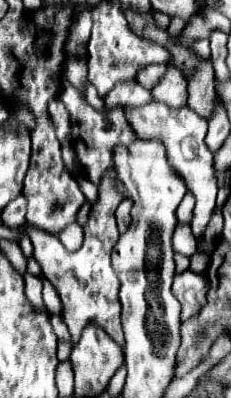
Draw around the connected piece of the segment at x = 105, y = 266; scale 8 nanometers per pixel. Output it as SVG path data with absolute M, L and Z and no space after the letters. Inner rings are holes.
M107 173L99 185L99 199L91 207L89 223L85 225L85 241L83 247L75 253L63 251L61 241L57 237L51 237L49 233L43 233L41 229L35 229L27 223L27 231L33 243L33 257L41 265L41 271L45 271L45 277L55 285L59 291L59 297L63 301L63 319L69 325L71 331L71 343L79 339L81 329L87 321L95 321L107 333L119 343L125 345L123 327L121 327L121 302L119 300L119 279L115 277L111 266L111 249L115 247L119 239L119 229L115 221L115 209L123 201L123 195L115 189L115 173Z

